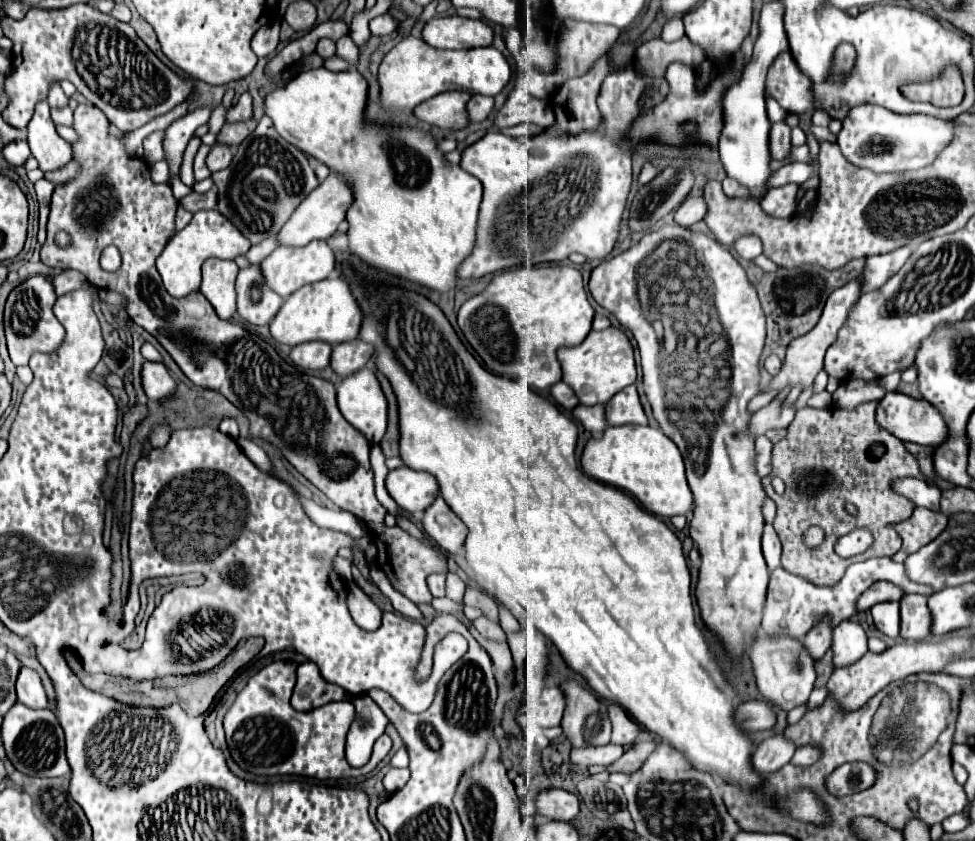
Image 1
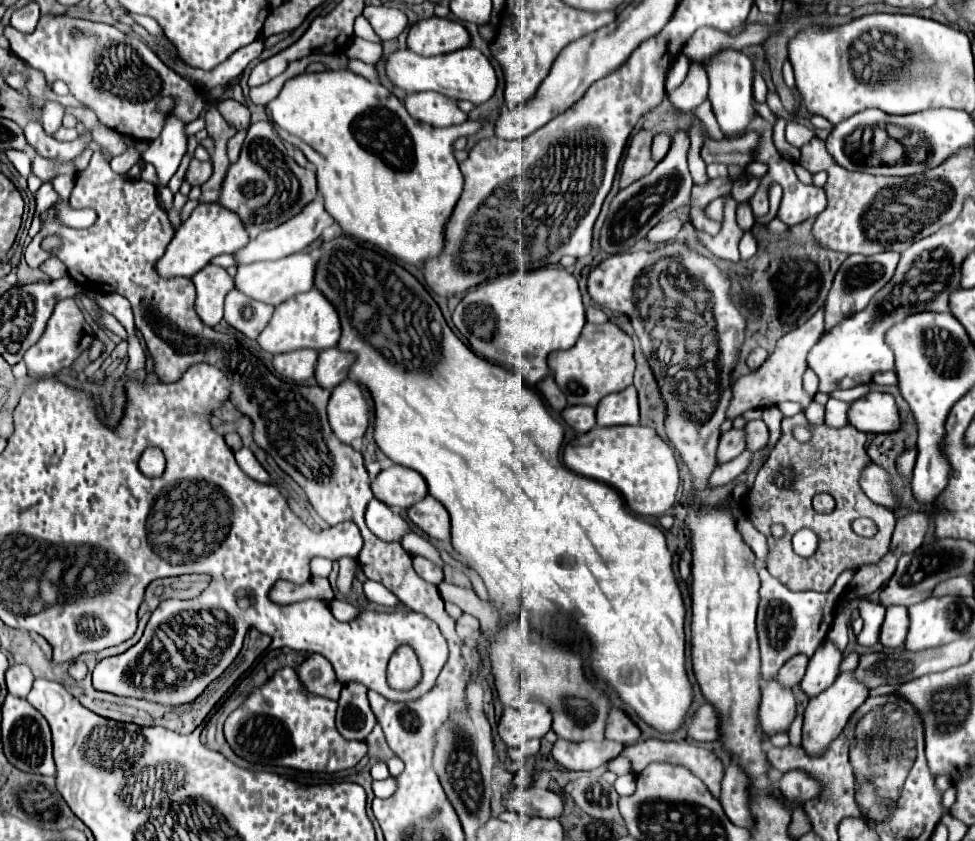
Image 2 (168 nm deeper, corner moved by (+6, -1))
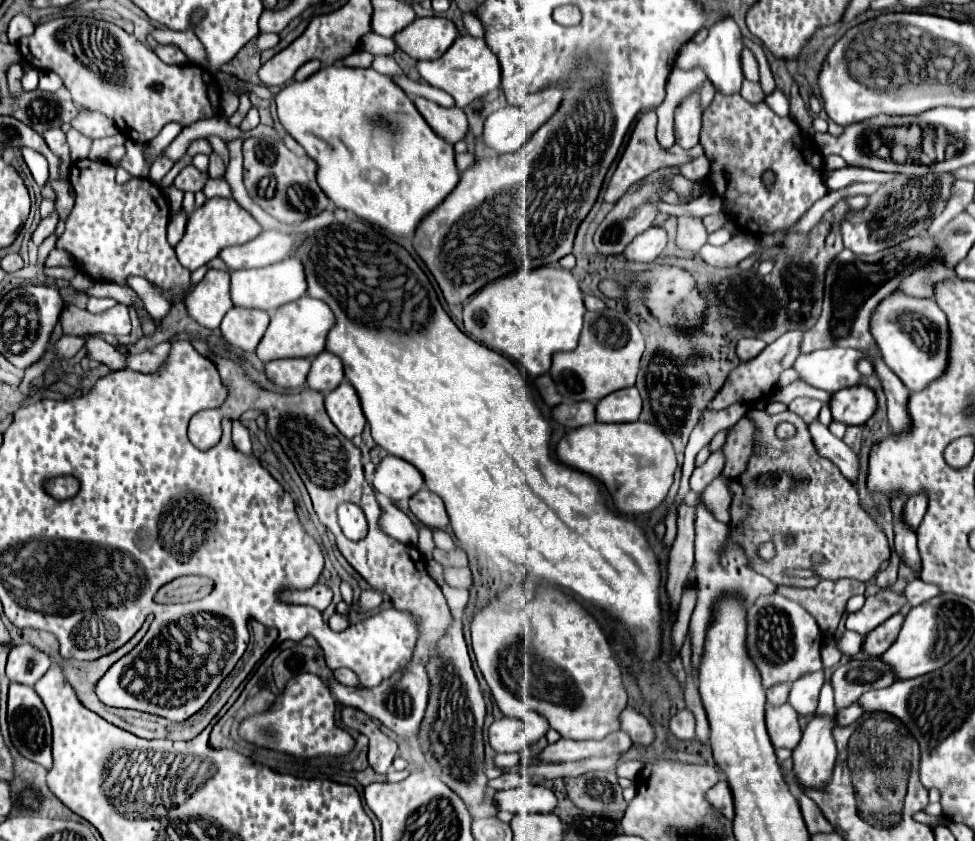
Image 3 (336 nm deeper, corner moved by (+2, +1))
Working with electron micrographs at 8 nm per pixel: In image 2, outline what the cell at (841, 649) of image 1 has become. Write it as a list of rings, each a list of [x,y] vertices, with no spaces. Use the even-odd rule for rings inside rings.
[[[824,640],[824,644],[820,644],[820,648],[814,652],[814,656],[808,662],[808,670],[800,682],[802,690],[810,698],[826,690],[840,674],[842,660],[844,654],[836,648],[836,644],[832,640]]]

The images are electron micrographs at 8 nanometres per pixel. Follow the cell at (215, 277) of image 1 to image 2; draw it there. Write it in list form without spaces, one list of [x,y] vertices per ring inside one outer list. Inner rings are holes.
[[[206,264],[194,278],[196,284],[196,312],[206,326],[216,326],[224,316],[224,296],[234,288],[230,274],[216,266]]]

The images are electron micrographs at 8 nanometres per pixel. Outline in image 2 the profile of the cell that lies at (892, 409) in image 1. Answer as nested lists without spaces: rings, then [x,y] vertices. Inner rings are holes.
[[[870,392],[852,404],[848,422],[864,432],[892,434],[902,426],[902,416],[892,394]]]

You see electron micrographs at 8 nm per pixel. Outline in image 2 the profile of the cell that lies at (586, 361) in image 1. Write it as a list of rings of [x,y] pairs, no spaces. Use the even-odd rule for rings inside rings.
[[[586,324],[578,342],[570,350],[552,352],[548,356],[548,366],[556,378],[558,386],[564,392],[570,406],[588,404],[598,406],[598,402],[612,394],[620,392],[632,384],[634,376],[634,344],[628,334],[624,334],[616,324]]]

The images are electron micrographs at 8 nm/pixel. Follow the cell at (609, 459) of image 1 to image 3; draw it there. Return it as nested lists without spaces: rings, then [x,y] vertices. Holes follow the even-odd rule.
[[[640,420],[624,424],[594,422],[570,430],[556,444],[556,458],[564,462],[564,466],[602,482],[620,514],[642,514],[658,508],[674,482],[674,470],[678,466],[672,442],[664,432]]]

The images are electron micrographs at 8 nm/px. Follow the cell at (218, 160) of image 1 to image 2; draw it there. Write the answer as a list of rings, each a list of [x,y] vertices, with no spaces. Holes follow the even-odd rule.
[[[194,158],[194,160],[190,162],[188,172],[186,172],[186,180],[188,180],[192,186],[202,186],[202,184],[210,178],[210,174],[212,174],[212,164],[210,164],[210,160],[200,162],[200,160]]]

